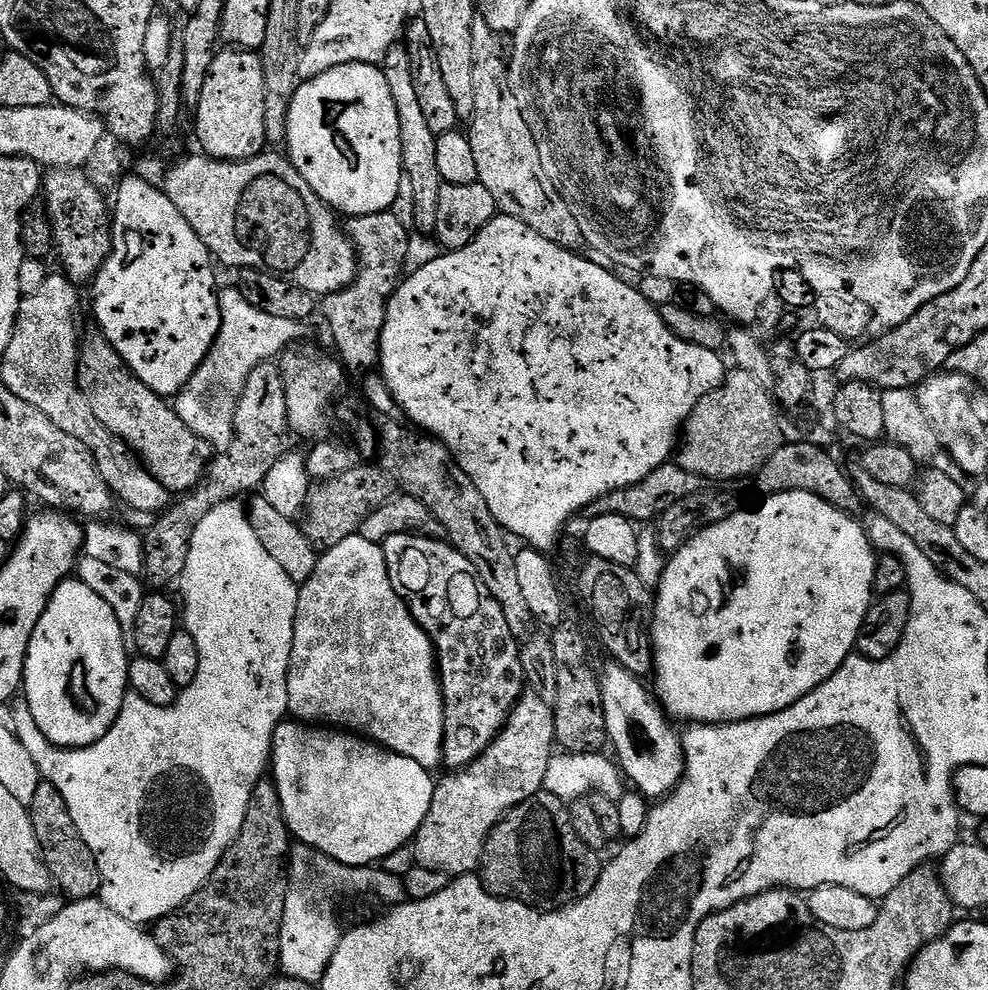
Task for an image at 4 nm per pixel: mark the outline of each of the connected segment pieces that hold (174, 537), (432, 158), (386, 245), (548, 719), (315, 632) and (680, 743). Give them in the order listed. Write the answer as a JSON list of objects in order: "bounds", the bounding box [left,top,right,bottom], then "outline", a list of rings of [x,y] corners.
[{"bounds":[143,362,290,590],"outline":[[[269,362],[254,366],[250,378],[236,403],[236,413],[232,419],[232,439],[227,441],[224,453],[216,461],[207,465],[203,480],[190,492],[183,493],[180,500],[167,510],[159,513],[149,526],[144,537],[143,579],[156,590],[167,589],[167,584],[175,585],[186,566],[186,554],[190,554],[190,542],[198,522],[207,512],[214,510],[227,500],[243,497],[243,492],[252,492],[263,485],[266,474],[270,474],[274,462],[285,451],[284,435],[290,431],[288,423],[288,402],[284,379],[279,363]]]},{"bounds":[382,46,445,233],"outline":[[[393,46],[389,49],[382,61],[382,71],[390,86],[390,94],[394,94],[394,107],[398,110],[404,174],[410,178],[411,189],[414,190],[415,227],[431,233],[438,222],[438,194],[445,182],[438,174],[437,136],[426,123],[426,118],[422,115],[422,105],[418,102],[418,93],[414,90],[414,74],[410,66],[408,49],[403,46]]]},{"bounds":[322,210,410,370],"outline":[[[390,210],[386,212],[379,212],[378,214],[366,214],[365,216],[354,216],[354,217],[351,217],[351,219],[347,221],[347,223],[348,224],[346,224],[346,235],[348,239],[352,241],[353,246],[355,246],[356,248],[356,259],[358,261],[358,267],[356,270],[356,280],[350,286],[346,286],[342,290],[338,290],[337,292],[332,292],[331,294],[329,294],[329,296],[323,297],[322,312],[324,308],[324,320],[326,323],[328,323],[329,330],[332,331],[332,340],[334,343],[336,343],[337,350],[340,351],[341,357],[339,356],[339,359],[342,361],[342,364],[343,364],[342,359],[344,359],[344,364],[348,368],[360,368],[359,370],[372,370],[372,369],[375,369],[377,365],[379,365],[380,363],[380,339],[382,338],[382,330],[384,329],[384,323],[386,322],[386,310],[388,309],[388,299],[390,299],[390,297],[396,293],[396,285],[400,283],[402,277],[404,276],[403,266],[404,264],[409,263],[409,260],[410,260],[410,256],[408,256],[408,236],[410,236],[410,232],[409,232],[409,229],[402,227],[401,223],[398,222],[398,219],[395,218],[394,214]]]},{"bounds":[410,690,556,878],"outline":[[[531,690],[525,691],[512,708],[508,721],[504,723],[504,729],[497,734],[490,747],[472,764],[453,771],[444,781],[441,779],[437,783],[430,810],[422,826],[416,831],[416,839],[410,845],[415,863],[421,868],[441,872],[450,878],[475,873],[480,867],[484,844],[496,823],[514,806],[526,802],[526,798],[543,789],[546,768],[550,765],[556,747],[553,705],[542,702],[542,698],[538,698],[538,694]]]},{"bounds":[288,534,444,770],"outline":[[[359,534],[346,538],[346,542],[338,542],[338,546],[327,549],[317,559],[314,574],[304,584],[299,585],[298,606],[294,618],[294,642],[292,657],[288,667],[288,710],[297,721],[313,726],[331,726],[361,738],[367,738],[373,744],[396,752],[402,758],[410,758],[418,762],[418,766],[429,770],[441,767],[444,759],[444,699],[440,689],[440,678],[436,666],[436,649],[432,647],[430,638],[422,630],[422,626],[410,614],[410,610],[402,602],[402,598],[394,590],[390,582],[390,574],[386,570],[386,558],[383,547],[374,542],[366,542]]]},{"bounds":[600,662,684,802],"outline":[[[608,662],[604,672],[602,668],[600,689],[606,730],[611,747],[616,747],[614,756],[619,770],[635,791],[656,802],[671,794],[684,778],[684,741],[681,733],[672,729],[673,721],[653,693],[644,689],[644,683],[641,677],[630,674],[621,664]]]}]

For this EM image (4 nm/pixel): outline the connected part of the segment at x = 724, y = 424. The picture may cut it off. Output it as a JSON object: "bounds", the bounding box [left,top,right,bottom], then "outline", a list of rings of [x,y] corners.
{"bounds":[678,368,785,482],"outline":[[[736,368],[725,375],[721,382],[688,415],[682,429],[682,443],[678,448],[678,462],[682,470],[698,474],[710,482],[716,480],[740,480],[755,474],[785,443],[780,433],[780,420],[772,413],[774,397],[754,374]]]}

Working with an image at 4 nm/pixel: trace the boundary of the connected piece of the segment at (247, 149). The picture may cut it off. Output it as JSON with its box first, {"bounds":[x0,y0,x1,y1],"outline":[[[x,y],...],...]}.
{"bounds":[194,47,266,160],"outline":[[[229,47],[227,50],[217,51],[214,62],[206,74],[206,86],[202,86],[202,98],[194,106],[196,112],[196,140],[200,143],[199,151],[206,156],[212,156],[216,160],[249,160],[260,155],[265,151],[266,141],[264,134],[266,132],[266,82],[262,74],[262,62],[256,52],[245,52],[243,48]]]}

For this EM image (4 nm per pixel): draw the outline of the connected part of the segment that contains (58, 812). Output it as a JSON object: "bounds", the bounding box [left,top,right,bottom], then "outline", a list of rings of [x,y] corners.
{"bounds":[30,783,100,901],"outline":[[[41,783],[35,791],[30,805],[34,834],[38,838],[38,846],[42,858],[46,862],[46,870],[50,870],[52,883],[69,901],[91,900],[100,891],[100,871],[96,855],[82,842],[82,834],[78,834],[78,826],[74,826],[74,818],[70,818],[70,810],[66,810],[66,802],[62,794],[54,790],[54,786]]]}

